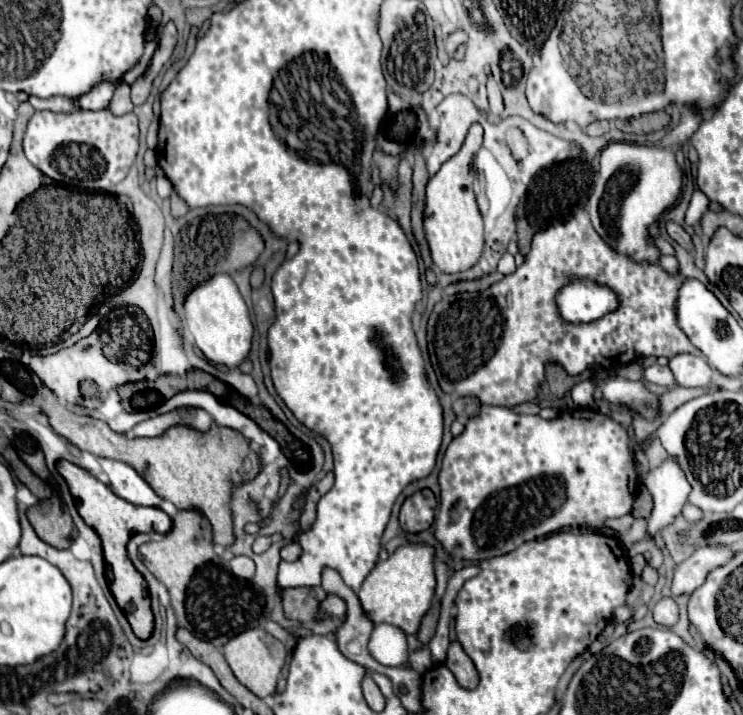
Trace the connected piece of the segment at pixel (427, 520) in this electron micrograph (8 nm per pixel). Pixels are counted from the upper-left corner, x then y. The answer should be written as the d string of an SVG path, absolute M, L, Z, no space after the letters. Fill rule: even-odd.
M431 490L415 492L401 506L401 514L399 514L401 528L409 534L419 534L427 530L433 524L435 508L437 508L437 498Z

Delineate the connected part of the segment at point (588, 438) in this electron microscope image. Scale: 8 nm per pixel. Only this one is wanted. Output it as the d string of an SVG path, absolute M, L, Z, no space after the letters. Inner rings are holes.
M481 406L479 416L475 416L473 420L467 420L463 434L453 438L453 442L449 444L449 448L443 456L441 472L439 472L439 486L441 486L441 508L439 508L439 516L435 520L437 540L443 544L445 552L449 552L453 558L465 558L469 562L479 562L479 560L487 560L493 556L509 554L511 550L519 548L521 544L525 544L529 540L543 538L543 536L553 534L561 528L575 528L575 526L583 526L583 524L601 528L603 520L619 518L619 516L631 512L633 510L633 498L637 492L637 470L635 470L633 452L629 450L627 430L621 428L621 424L613 422L609 416L601 414L599 410L593 410L593 408L567 410L567 412L561 412L561 416L553 418L553 420L543 420L541 416L519 414L519 412L513 412L511 408Z

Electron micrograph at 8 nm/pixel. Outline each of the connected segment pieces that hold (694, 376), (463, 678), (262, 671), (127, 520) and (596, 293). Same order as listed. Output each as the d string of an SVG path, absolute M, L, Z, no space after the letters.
M677 354L669 360L669 368L679 386L707 386L713 368L707 364L705 358L693 354Z
M451 642L449 650L447 650L445 666L453 672L453 676L459 682L459 686L475 688L479 684L479 674L477 674L471 658L465 654L465 650L461 648L459 642Z
M251 628L251 630L237 634L233 640L229 640L225 644L223 654L225 654L233 674L237 676L237 680L245 688L249 688L255 696L265 698L265 696L275 694L277 680L279 680L279 674L281 674L281 668L283 668L285 656L287 656L285 646L277 638L273 638L269 632L265 632L261 628Z
M59 460L57 462L57 470L59 474L65 478L65 482L69 484L69 490L75 498L77 510L81 514L81 518L85 520L85 524L89 524L101 538L103 544L103 556L105 562L109 566L111 572L111 582L109 582L109 590L117 602L117 606L123 610L123 614L127 616L133 632L137 638L147 640L153 632L153 612L151 612L151 600L147 594L147 584L145 578L135 570L129 556L127 554L127 542L133 534L137 532L169 532L171 528L171 518L161 510L161 508L147 508L147 506L135 506L127 500L121 500L119 496L115 496L111 492L109 486L105 486L103 482L99 482L97 478L93 478L89 472L85 472L83 468L75 466L73 462L67 460Z
M569 278L569 282L559 288L555 302L557 302L557 312L561 320L567 324L589 324L603 318L609 312L619 310L621 306L619 294L613 288L599 282L591 282L591 280L581 280L581 278Z

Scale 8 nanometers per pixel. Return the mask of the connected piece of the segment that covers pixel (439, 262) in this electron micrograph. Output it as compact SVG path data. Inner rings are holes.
M473 124L457 156L449 158L427 184L423 230L431 250L433 264L447 274L471 268L483 252L483 218L473 194L473 180L475 180L473 158L481 142L483 142L483 128L481 124Z

